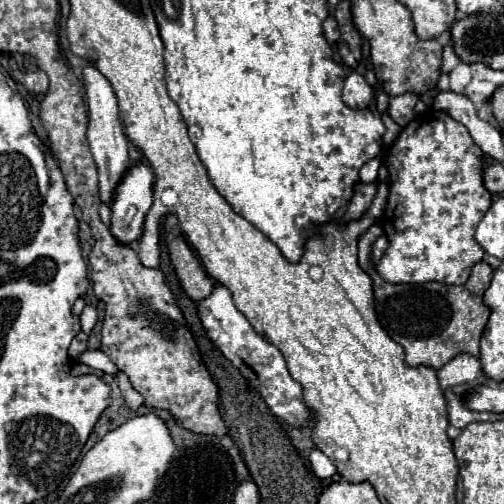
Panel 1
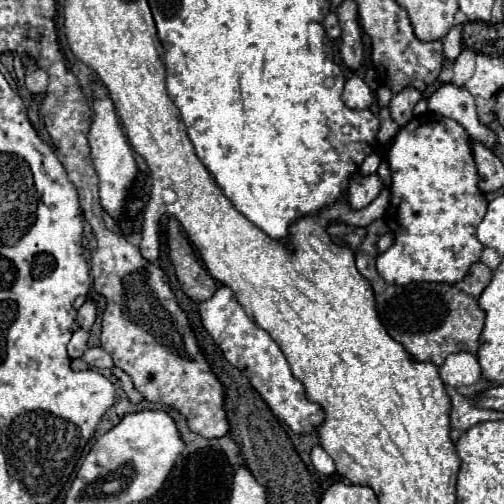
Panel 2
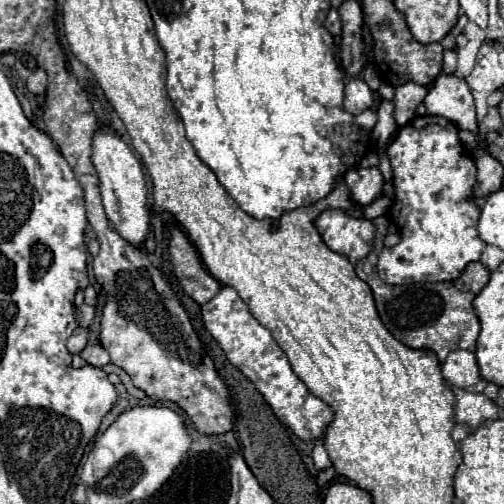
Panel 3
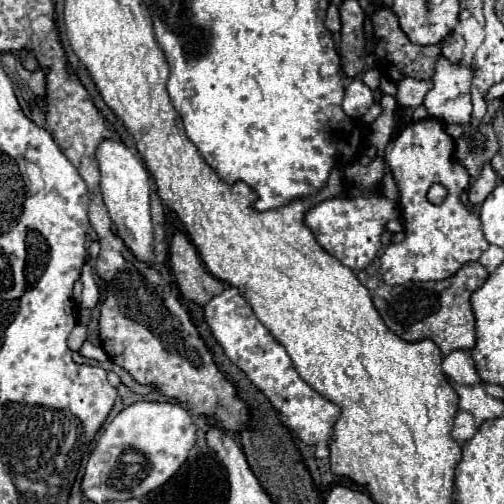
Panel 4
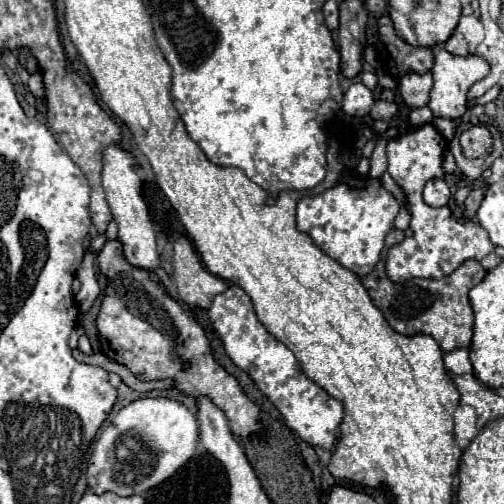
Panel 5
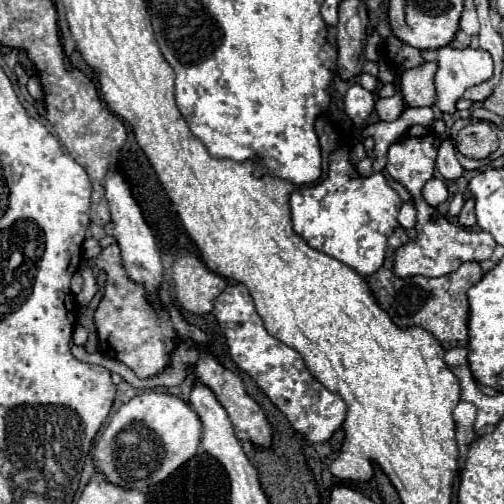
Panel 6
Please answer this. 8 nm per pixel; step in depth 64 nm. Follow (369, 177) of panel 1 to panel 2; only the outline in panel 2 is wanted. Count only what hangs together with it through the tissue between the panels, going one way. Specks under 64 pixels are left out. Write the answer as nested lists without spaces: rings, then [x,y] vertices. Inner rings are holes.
[[[376,153],[369,154],[360,166],[360,172],[362,174],[374,174],[381,163],[381,158]]]

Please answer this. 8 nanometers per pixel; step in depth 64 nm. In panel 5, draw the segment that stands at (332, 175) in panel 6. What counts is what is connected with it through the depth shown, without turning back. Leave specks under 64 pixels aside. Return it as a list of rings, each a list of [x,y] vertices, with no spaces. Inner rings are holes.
[[[342,172],[338,182],[316,196],[304,196],[296,206],[296,228],[312,238],[330,258],[358,276],[366,276],[380,260],[384,238],[394,228],[394,218],[400,210],[396,198],[376,178],[362,178]]]

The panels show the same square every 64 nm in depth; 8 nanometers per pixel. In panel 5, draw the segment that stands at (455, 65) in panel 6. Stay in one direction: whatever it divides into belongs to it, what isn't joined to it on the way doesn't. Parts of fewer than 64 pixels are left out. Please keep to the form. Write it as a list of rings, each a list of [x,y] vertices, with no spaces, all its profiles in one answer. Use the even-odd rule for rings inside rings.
[[[440,48],[440,52],[434,58],[434,68],[432,68],[432,76],[434,76],[434,88],[430,92],[430,110],[434,112],[434,116],[442,116],[442,118],[462,118],[462,114],[466,112],[466,92],[468,88],[476,82],[482,80],[486,74],[490,72],[488,62],[482,56],[476,54],[468,54],[468,56],[456,56],[450,54],[446,48]]]

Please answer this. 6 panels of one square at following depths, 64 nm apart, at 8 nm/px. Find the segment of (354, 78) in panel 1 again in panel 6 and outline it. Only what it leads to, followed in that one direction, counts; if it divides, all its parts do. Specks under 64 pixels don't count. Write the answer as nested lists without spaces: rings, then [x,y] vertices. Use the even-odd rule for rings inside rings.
[[[352,84],[344,96],[344,112],[354,122],[356,130],[364,130],[366,120],[374,110],[374,96],[360,84]]]

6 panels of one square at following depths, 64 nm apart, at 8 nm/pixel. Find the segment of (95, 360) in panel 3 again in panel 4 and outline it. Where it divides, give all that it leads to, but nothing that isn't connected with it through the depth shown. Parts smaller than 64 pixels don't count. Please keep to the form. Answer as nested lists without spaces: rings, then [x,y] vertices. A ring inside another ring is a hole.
[[[88,340],[82,344],[80,354],[82,354],[82,356],[86,356],[86,358],[92,358],[92,360],[100,360],[100,362],[108,358],[108,356],[106,356],[106,352],[104,352],[100,346],[94,346],[94,344],[90,344]]]

